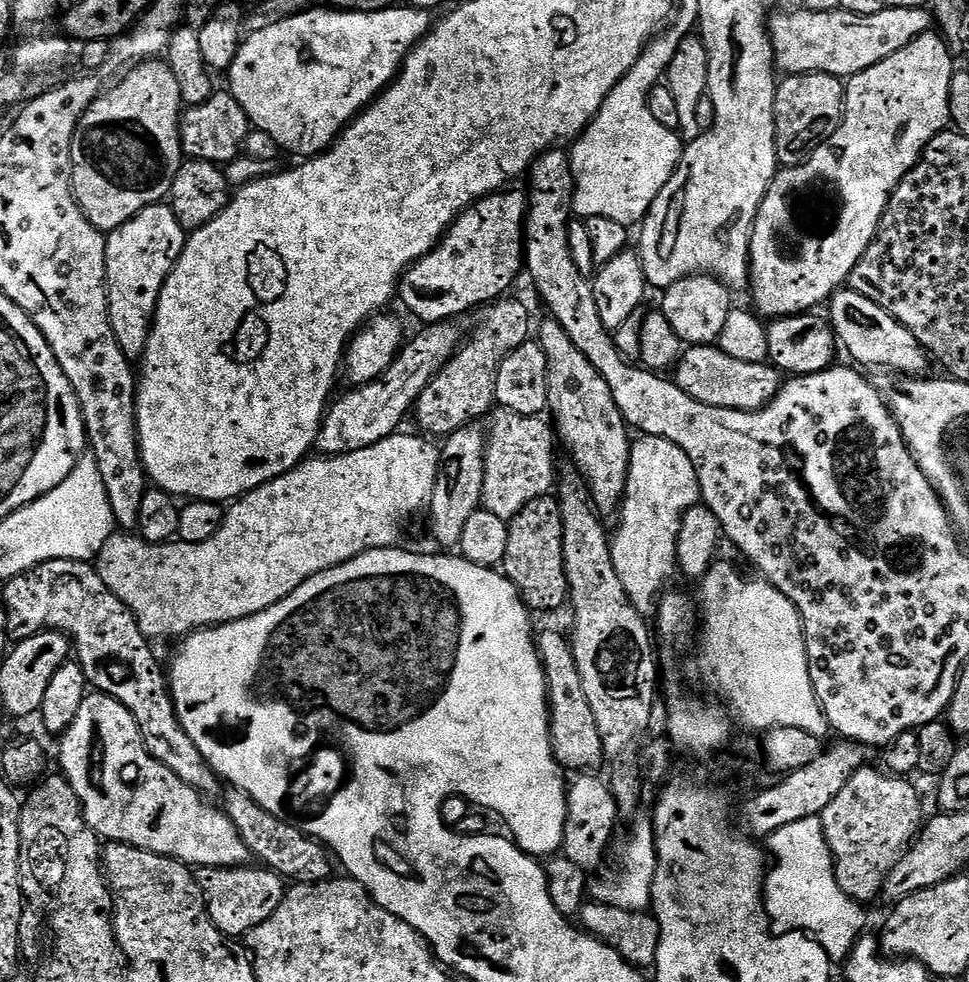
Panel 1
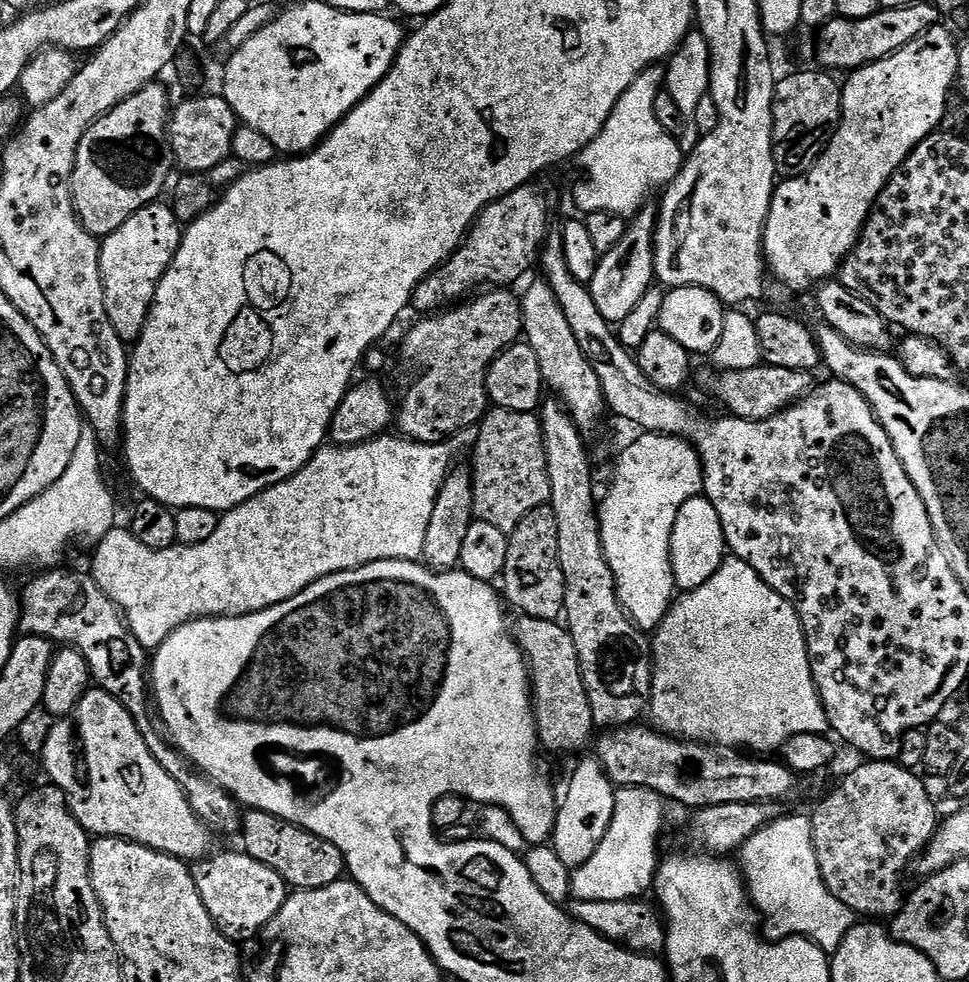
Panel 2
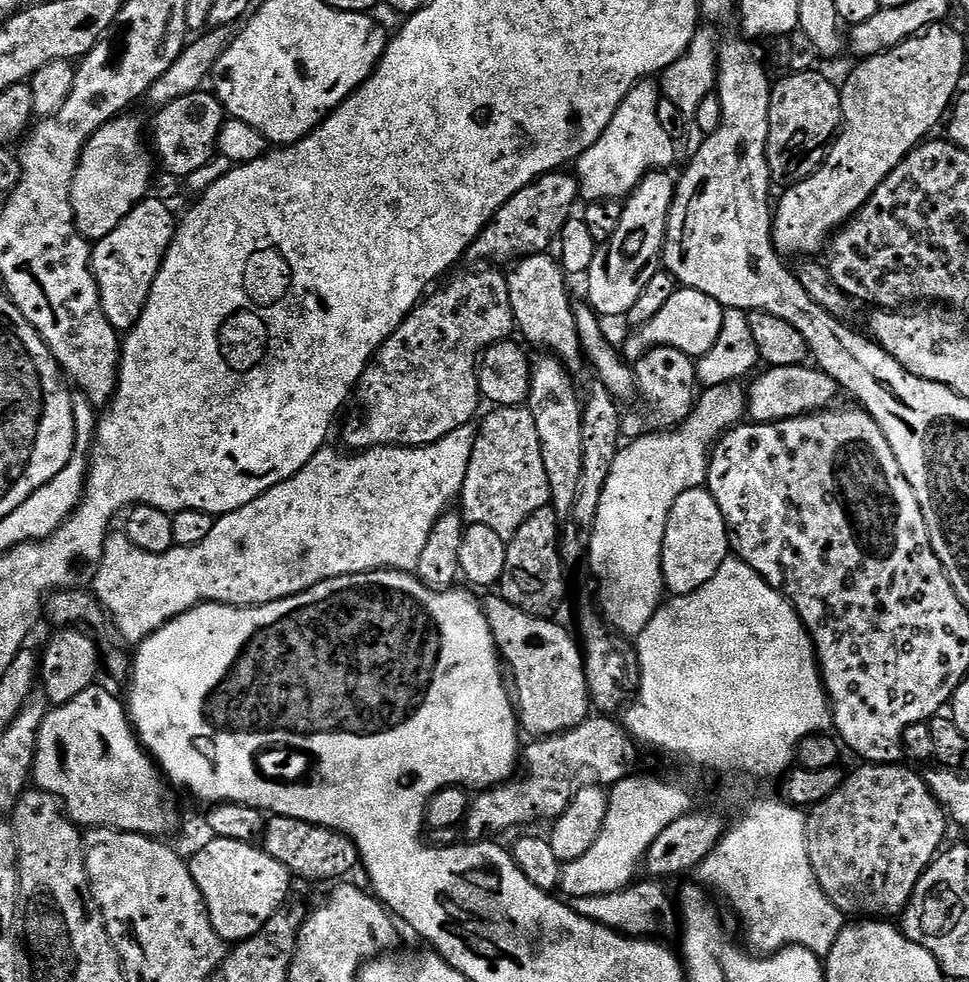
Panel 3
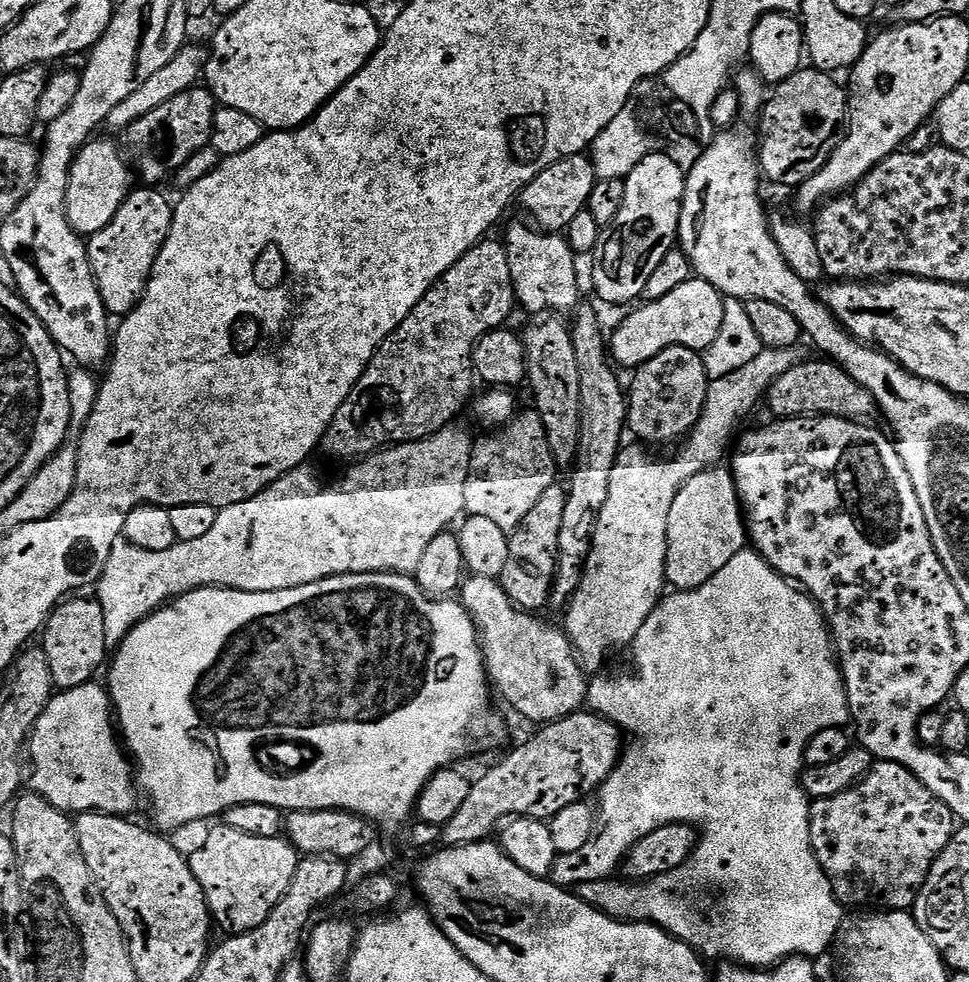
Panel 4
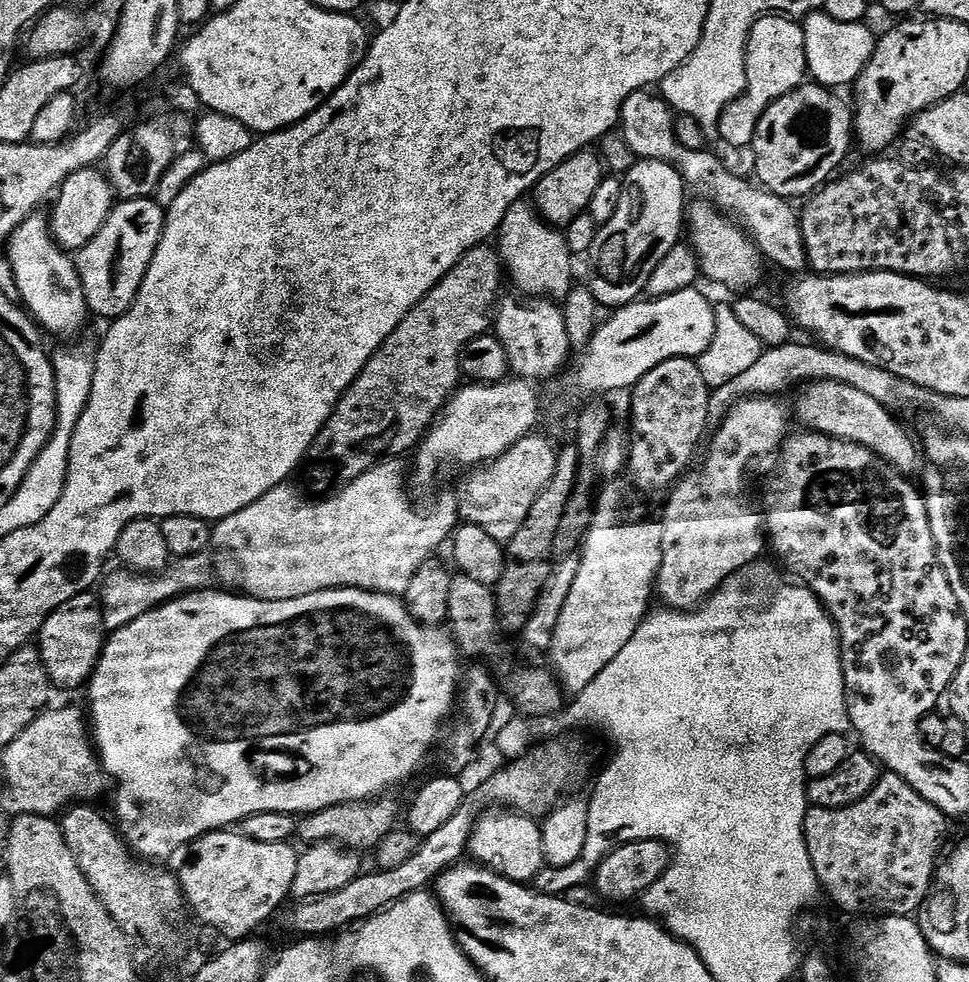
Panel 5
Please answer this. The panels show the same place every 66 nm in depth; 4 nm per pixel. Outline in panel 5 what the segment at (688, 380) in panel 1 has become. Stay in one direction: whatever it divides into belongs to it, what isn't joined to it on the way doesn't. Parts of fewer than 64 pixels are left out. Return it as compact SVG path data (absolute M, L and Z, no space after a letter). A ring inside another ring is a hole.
M813 380L805 383L797 392L800 393L796 396L794 416L804 423L801 425L805 429L866 446L889 468L901 474L909 474L916 467L921 467L922 452L917 441L915 444L911 434L892 417L895 415L890 409L874 402L870 394L862 394L862 390L854 390L854 386L846 386L837 380Z

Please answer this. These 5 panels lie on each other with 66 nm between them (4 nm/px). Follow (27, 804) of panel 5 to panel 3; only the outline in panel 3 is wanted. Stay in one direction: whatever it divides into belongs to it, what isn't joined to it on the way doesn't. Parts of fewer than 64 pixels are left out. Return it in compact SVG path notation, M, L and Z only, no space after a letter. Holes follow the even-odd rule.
M93 686L82 690L82 694L78 694L78 698L74 698L65 704L57 704L49 711L40 724L40 732L36 735L36 760L32 763L32 776L34 784L41 792L48 792L60 801L65 813L77 825L91 826L94 828L117 828L120 832L137 832L143 836L151 836L153 838L167 837L167 832L172 832L180 824L180 812L176 809L176 800L171 796L169 785L166 783L165 777L158 771L157 765L151 756L144 751L143 744L136 738L136 733L132 727L132 721L128 718L125 705L116 696L111 696L106 689L101 686Z

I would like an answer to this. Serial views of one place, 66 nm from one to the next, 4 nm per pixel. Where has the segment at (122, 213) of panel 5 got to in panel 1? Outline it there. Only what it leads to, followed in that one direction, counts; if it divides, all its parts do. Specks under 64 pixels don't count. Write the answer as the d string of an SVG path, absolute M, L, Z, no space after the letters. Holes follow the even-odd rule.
M167 203L146 206L130 222L107 233L108 317L118 346L129 358L143 357L162 286L182 254L186 232Z

